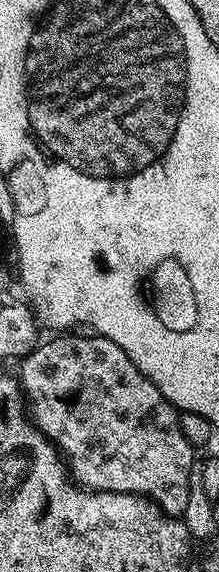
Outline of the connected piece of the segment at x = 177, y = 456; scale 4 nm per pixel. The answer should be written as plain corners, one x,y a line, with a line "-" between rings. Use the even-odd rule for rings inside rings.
56,336
53,337
56,338
53,342
41,341
36,349
24,355
22,361
19,363
19,366
21,366
20,374
18,373
18,381
22,391
22,398
26,403
27,413
29,415
36,414
36,419
34,418
36,429
63,455
66,459
66,466
70,471
71,477
85,491
108,491
111,494
139,495
151,500
168,516
184,515
186,512
186,500
190,496
190,472
194,468
194,462
192,462
194,447
186,440
186,436
182,436
180,414
176,407
172,405
170,400
166,400
166,396
162,396
159,388
134,365
130,360
130,356
126,356
126,352
122,352
122,348
118,348
118,344
114,344
109,338
101,338
99,336
88,336
92,338
68,337
72,336

